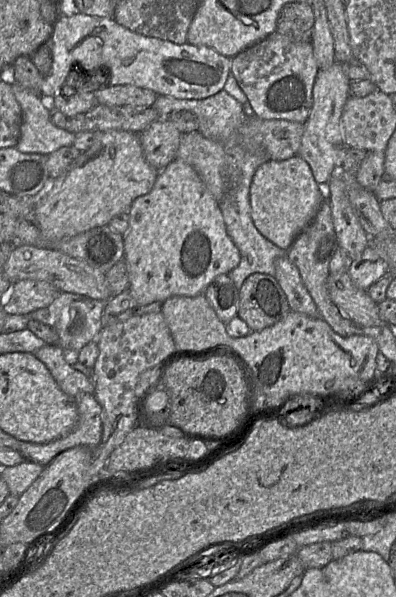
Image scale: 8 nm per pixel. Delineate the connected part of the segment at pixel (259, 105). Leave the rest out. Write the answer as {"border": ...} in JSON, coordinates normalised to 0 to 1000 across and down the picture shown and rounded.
{"border":[[[699,52],[583,97],[583,122],[611,149],[644,194],[659,199],[712,199],[770,208],[788,179],[788,151],[806,114],[785,69],[750,70]]]}

